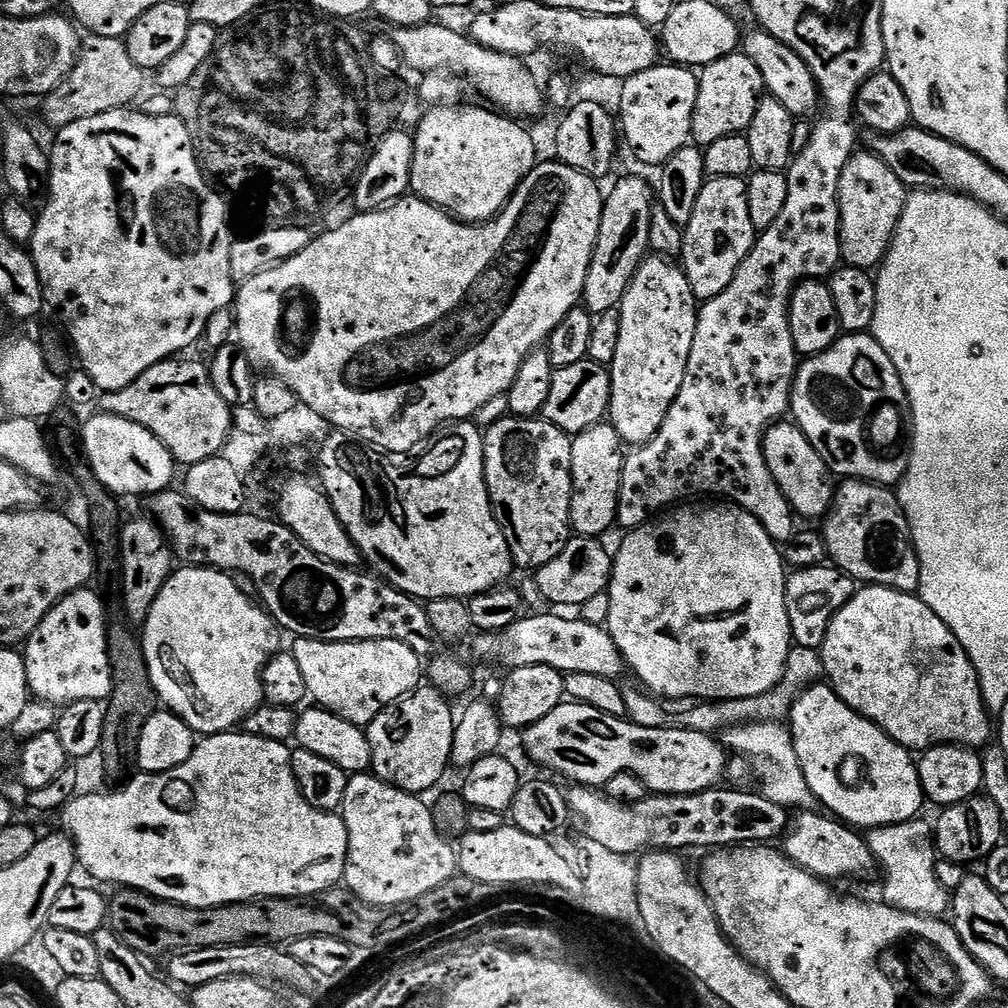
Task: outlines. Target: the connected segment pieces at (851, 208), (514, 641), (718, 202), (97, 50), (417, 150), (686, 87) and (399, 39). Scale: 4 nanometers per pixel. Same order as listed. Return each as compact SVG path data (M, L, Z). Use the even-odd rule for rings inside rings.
M860 150L848 159L842 170L842 178L836 195L836 201L840 204L840 254L847 267L872 270L884 263L884 256L892 244L909 195L909 189L905 188L898 174L894 174L894 170L890 170L890 166L886 166L886 162L882 162L882 158L878 158L875 152Z
M541 611L539 614L528 614L532 616L525 615L523 618L518 618L514 623L512 623L509 628L504 629L502 632L495 633L495 635L492 634L480 634L477 635L476 640L476 652L478 655L481 656L482 659L488 660L491 658L492 655L495 654L498 659L501 660L502 663L505 664L505 669L511 670L514 668L521 668L522 666L554 666L554 670L558 670L559 672L565 673L565 674L598 674L598 678L606 678L607 680L615 680L619 681L621 679L620 675L623 674L623 672L626 672L626 665L624 662L624 656L622 653L618 650L616 643L614 642L612 635L608 633L607 627L601 626L600 628L596 624L591 624L588 620L571 620L571 615L568 614L560 614L564 616L555 616L552 612L544 612Z
M738 178L709 179L705 183L704 189L698 194L698 206L694 206L694 215L691 216L688 224L683 225L683 230L682 267L690 282L690 290L695 294L697 301L712 300L718 294L722 294L722 290L726 290L726 286L730 286L738 266L747 258L752 245L756 243L758 233L756 227L750 222L747 183Z
M85 35L71 74L53 92L43 97L44 120L52 130L59 130L82 118L94 118L119 108L127 109L139 98L144 88L144 76L145 69L139 68L130 58L128 45L123 39Z
M436 106L420 120L420 125L414 131L414 139L412 142L412 182L411 191L415 193L419 199L427 202L427 204L435 204L436 207L444 209L445 212L456 217L457 220L465 224L483 224L484 221L497 216L506 205L508 200L516 193L516 187L526 178L526 174L530 174L530 170L535 168L538 163L536 157L536 144L532 141L532 136L523 128L523 123L517 122L515 119L509 118L507 115L501 114L496 110L484 108L464 108L465 106Z
M671 62L657 63L655 68L650 70L642 70L642 74L634 74L628 80L623 81L619 85L620 88L620 116L618 112L618 124L622 129L622 140L628 143L628 148L632 151L632 156L640 164L656 164L655 166L663 166L670 157L678 154L678 150L682 150L692 139L692 119L694 118L694 102L698 102L698 86L700 81L697 73L687 66L673 64Z
M437 22L423 24L421 28L392 28L390 37L400 52L400 59L419 74L448 73L456 78L469 80L476 87L480 96L489 100L501 113L512 118L536 116L546 108L546 96L536 85L534 77L528 73L523 59L518 56L507 56L476 44L467 35L455 32L452 28L443 28Z

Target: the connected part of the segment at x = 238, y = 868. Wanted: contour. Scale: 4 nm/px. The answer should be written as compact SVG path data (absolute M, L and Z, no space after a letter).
M242 730L220 732L217 736L205 736L197 743L196 749L190 754L190 758L186 758L186 762L182 762L182 766L174 766L174 770L166 770L165 772L136 774L136 777L125 788L120 788L117 792L104 790L96 792L93 796L76 796L64 805L58 819L64 823L65 829L63 828L63 831L67 833L72 843L76 846L76 859L81 869L85 868L96 880L105 880L108 884L120 884L116 886L123 886L128 890L147 892L148 895L155 896L157 900L169 900L175 904L184 904L188 908L220 908L223 904L242 904L250 900L262 900L265 898L303 898L305 896L317 896L320 892L326 892L329 888L337 887L344 879L344 871L346 870L346 862L348 861L348 831L346 830L346 822L343 815L334 812L323 812L314 806L310 806L310 802L306 802L306 798L294 778L294 770L292 769L293 749L288 747L289 745L285 742L274 742L270 738L254 738Z

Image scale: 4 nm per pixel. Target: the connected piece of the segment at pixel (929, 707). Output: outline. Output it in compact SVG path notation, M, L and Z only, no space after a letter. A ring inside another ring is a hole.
M877 584L861 587L850 602L834 614L818 651L823 675L838 698L877 724L902 747L927 750L937 744L958 744L962 748L980 750L991 736L993 739L994 724L988 721L990 713L980 693L980 679L966 650L962 650L946 622L942 622L919 595Z

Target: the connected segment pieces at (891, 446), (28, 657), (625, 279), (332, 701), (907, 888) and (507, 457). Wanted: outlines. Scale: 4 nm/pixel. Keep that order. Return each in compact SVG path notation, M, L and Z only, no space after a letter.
M841 335L830 350L801 359L792 378L790 416L824 459L829 473L881 486L899 485L906 474L910 451L908 395L894 362L872 335Z
M92 590L71 592L69 596L58 601L23 645L28 690L35 699L63 706L79 700L107 701L112 692L108 668L106 607L104 608L103 602L94 593L88 591Z
M628 176L620 180L612 188L612 193L604 196L604 209L602 210L602 222L596 239L596 249L590 262L590 270L586 274L584 283L583 307L595 314L605 312L619 305L620 299L626 294L638 266L646 258L649 251L648 235L650 234L650 218L654 207L654 188L647 184L640 176Z
M329 640L291 641L290 651L294 658L298 658L298 667L306 678L308 695L319 707L328 712L338 714L338 718L346 718L346 722L354 722L361 726L371 724L372 719L386 706L418 687L422 680L422 660L410 650L410 646L402 646L402 642L393 640L347 640L345 644L335 644Z
M917 818L888 827L871 828L864 837L880 865L882 876L884 872L883 903L903 912L938 918L947 913L950 894L936 874L938 860L931 842L931 825L922 821L923 819Z
M511 414L483 429L484 477L492 513L506 534L513 565L517 569L535 570L546 566L568 544L570 539L570 498L572 497L573 437L543 418L517 418Z

